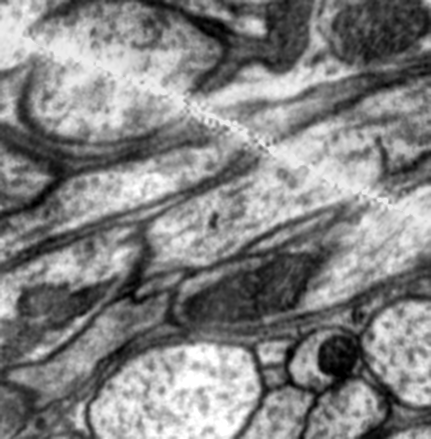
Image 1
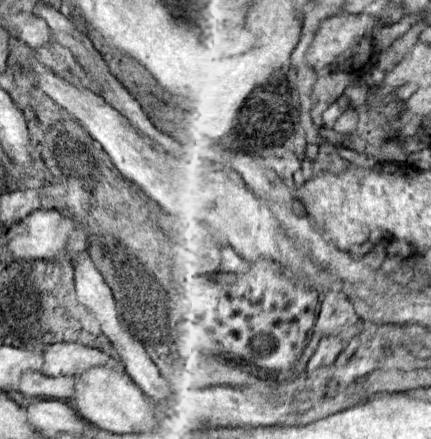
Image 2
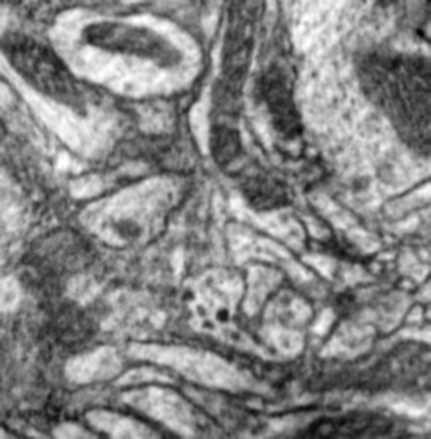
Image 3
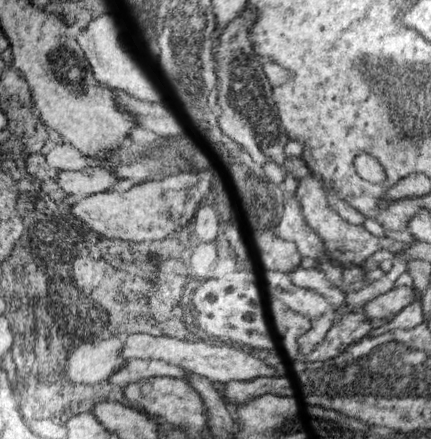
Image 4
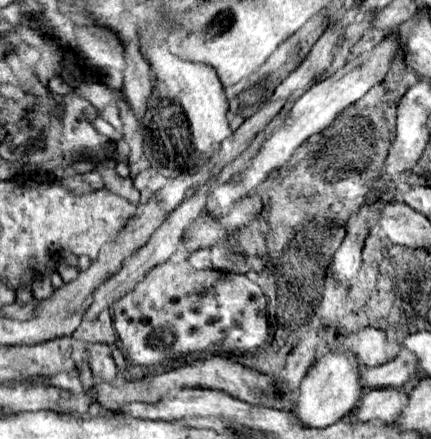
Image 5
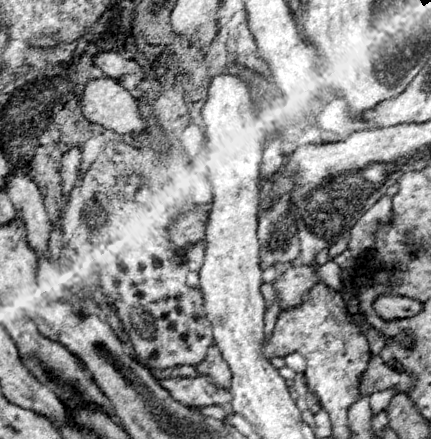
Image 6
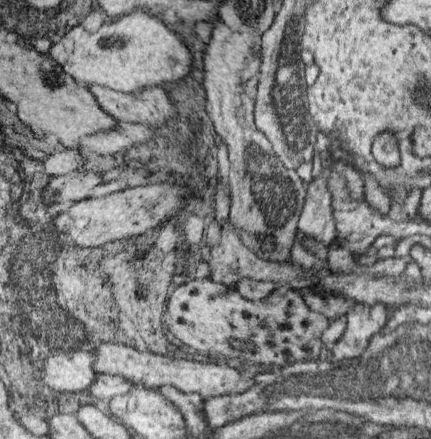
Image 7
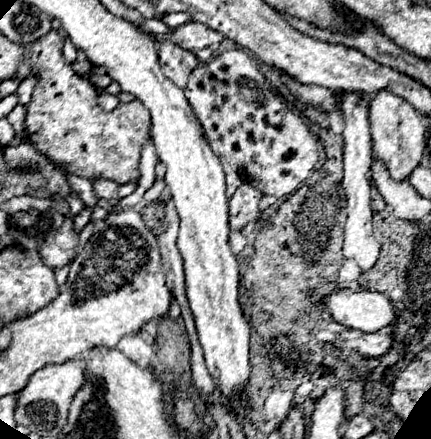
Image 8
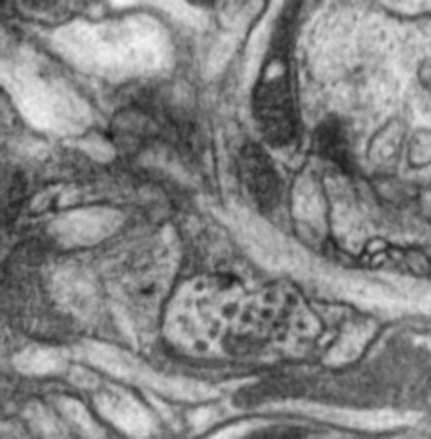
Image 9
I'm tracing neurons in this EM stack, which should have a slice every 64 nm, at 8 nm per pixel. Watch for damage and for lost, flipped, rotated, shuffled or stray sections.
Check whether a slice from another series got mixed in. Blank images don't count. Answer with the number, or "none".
1

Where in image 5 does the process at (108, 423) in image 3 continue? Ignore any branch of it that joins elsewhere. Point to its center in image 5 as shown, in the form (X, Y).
(387, 405)

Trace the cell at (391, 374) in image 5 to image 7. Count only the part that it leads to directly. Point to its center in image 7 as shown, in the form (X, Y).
(107, 387)

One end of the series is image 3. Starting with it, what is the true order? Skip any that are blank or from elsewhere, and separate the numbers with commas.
3, 4, 7, 9, 6, 8, 2, 5

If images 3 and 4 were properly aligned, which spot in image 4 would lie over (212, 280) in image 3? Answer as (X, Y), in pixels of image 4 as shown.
(239, 287)

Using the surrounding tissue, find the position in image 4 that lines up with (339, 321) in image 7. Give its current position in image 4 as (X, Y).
(319, 328)

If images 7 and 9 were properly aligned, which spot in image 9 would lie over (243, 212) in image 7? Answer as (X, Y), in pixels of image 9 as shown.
(235, 201)

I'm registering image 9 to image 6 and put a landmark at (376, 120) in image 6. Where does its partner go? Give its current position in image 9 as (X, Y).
(234, 38)

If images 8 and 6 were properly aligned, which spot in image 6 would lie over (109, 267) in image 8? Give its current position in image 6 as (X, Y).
(336, 196)

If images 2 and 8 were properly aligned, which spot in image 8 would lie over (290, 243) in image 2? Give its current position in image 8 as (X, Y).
(184, 150)

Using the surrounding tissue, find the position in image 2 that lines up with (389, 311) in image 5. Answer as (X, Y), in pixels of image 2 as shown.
(40, 327)

